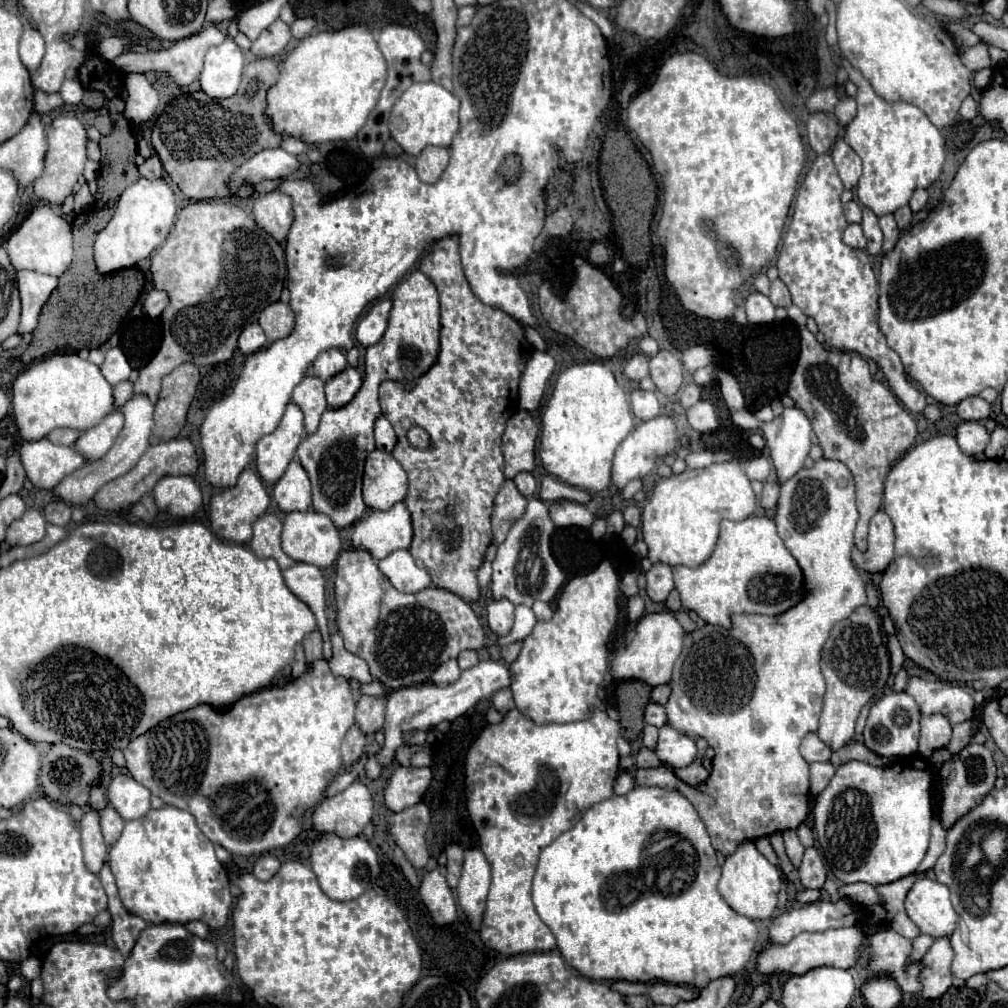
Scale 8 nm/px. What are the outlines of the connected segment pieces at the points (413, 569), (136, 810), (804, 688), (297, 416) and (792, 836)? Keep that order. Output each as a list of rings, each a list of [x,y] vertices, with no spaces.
[[[397,549],[379,561],[381,573],[401,593],[415,593],[431,585],[431,575],[425,567],[419,567],[409,549]]]
[[[119,773],[111,779],[107,787],[107,797],[125,821],[141,819],[151,809],[151,793],[147,791],[147,787],[125,773]]]
[[[819,459],[815,461],[815,465],[811,469],[799,469],[795,473],[795,477],[787,479],[785,483],[781,483],[781,495],[779,495],[779,503],[777,503],[777,517],[775,517],[775,523],[777,523],[777,531],[781,537],[785,537],[785,545],[787,549],[793,553],[793,557],[799,561],[799,567],[803,569],[803,575],[805,575],[805,585],[807,585],[807,595],[805,599],[801,599],[801,603],[793,609],[789,609],[787,613],[783,615],[777,615],[777,617],[769,617],[769,615],[735,615],[733,617],[733,629],[731,631],[725,631],[723,627],[717,627],[717,625],[705,625],[701,629],[695,629],[693,633],[687,633],[685,637],[685,643],[683,643],[683,651],[675,663],[675,669],[673,669],[673,677],[671,677],[671,697],[665,705],[665,711],[667,711],[667,723],[671,727],[675,727],[677,731],[683,731],[687,733],[689,739],[705,739],[709,741],[709,747],[715,749],[715,756],[712,759],[712,770],[707,779],[707,783],[701,783],[697,787],[689,787],[687,783],[683,783],[673,771],[669,771],[667,767],[649,767],[649,769],[637,769],[635,773],[635,779],[637,779],[637,785],[655,785],[655,787],[661,787],[661,789],[667,789],[667,791],[681,791],[683,797],[689,799],[689,803],[697,809],[699,817],[703,819],[705,827],[707,827],[707,833],[713,841],[713,847],[717,851],[721,851],[723,855],[731,855],[739,843],[743,841],[751,841],[751,839],[757,839],[757,837],[767,837],[775,831],[785,831],[785,829],[797,829],[803,819],[807,817],[809,813],[809,763],[801,757],[799,753],[799,743],[801,739],[811,733],[811,731],[817,731],[817,723],[819,723],[819,715],[821,715],[821,709],[823,709],[823,693],[825,693],[825,679],[823,679],[823,673],[821,673],[821,667],[819,667],[819,659],[821,659],[821,649],[831,633],[831,627],[845,619],[847,615],[851,615],[851,611],[855,607],[861,607],[867,603],[867,595],[865,595],[865,581],[863,577],[859,575],[859,571],[855,569],[853,561],[851,561],[851,547],[853,547],[853,531],[855,531],[855,523],[857,523],[857,507],[855,507],[855,483],[853,483],[853,475],[849,471],[847,465],[839,463],[839,461],[833,461],[833,459]]]
[[[289,403],[279,427],[273,433],[261,437],[257,443],[257,473],[265,483],[275,485],[281,479],[303,435],[303,413],[295,403]]]
[[[785,831],[783,833],[783,841],[785,841],[785,851],[787,851],[787,857],[791,859],[793,867],[797,869],[801,865],[801,859],[803,859],[803,851],[805,847],[799,843],[799,837],[795,831]]]

